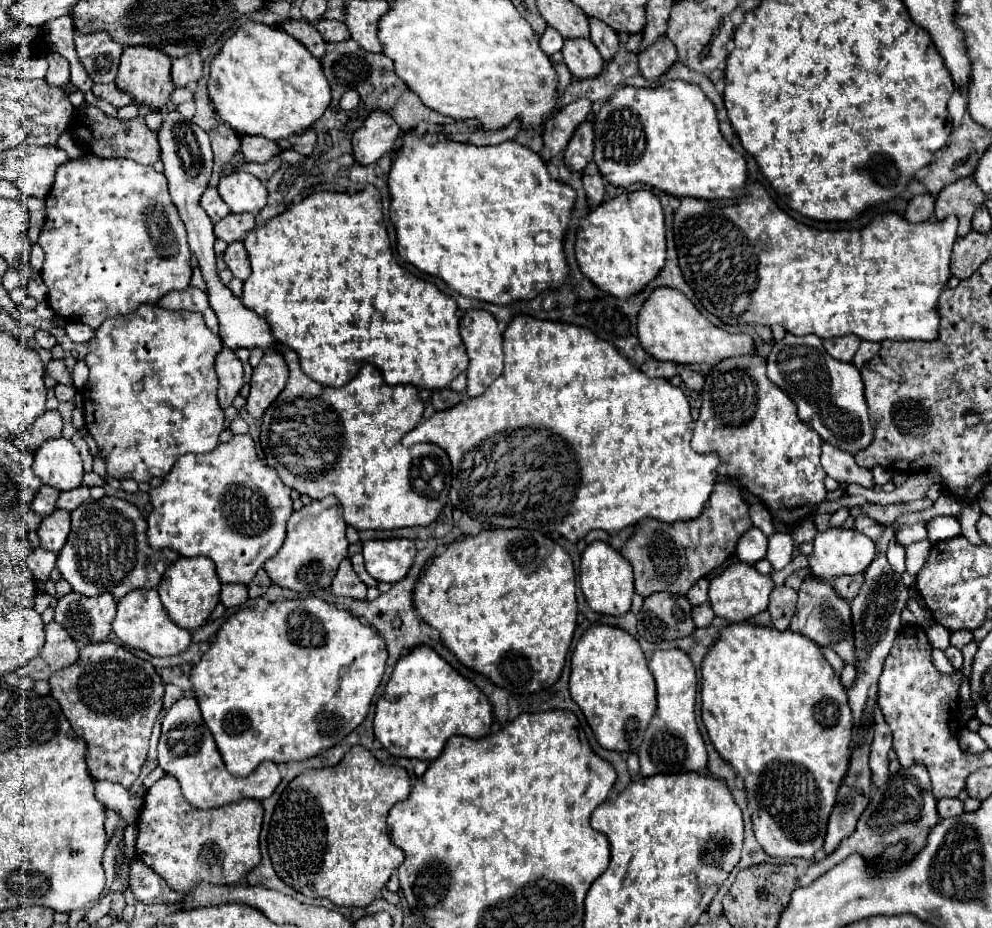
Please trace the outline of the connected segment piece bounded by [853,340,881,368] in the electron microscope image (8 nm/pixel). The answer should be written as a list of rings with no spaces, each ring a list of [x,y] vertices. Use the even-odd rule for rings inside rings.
[[[861,340],[861,346],[859,346],[859,350],[857,350],[857,354],[853,356],[853,364],[857,366],[857,368],[861,368],[861,366],[865,366],[877,352],[879,352],[879,348],[881,348],[881,344],[879,342],[869,342],[869,340]]]

